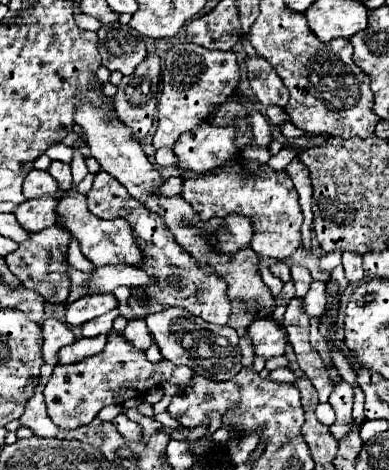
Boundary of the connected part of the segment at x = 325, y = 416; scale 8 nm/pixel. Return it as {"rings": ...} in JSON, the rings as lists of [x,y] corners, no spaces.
{"rings":[[[319,403],[315,409],[316,418],[327,426],[333,424],[336,419],[335,411],[331,407],[331,405],[326,403]]]}

